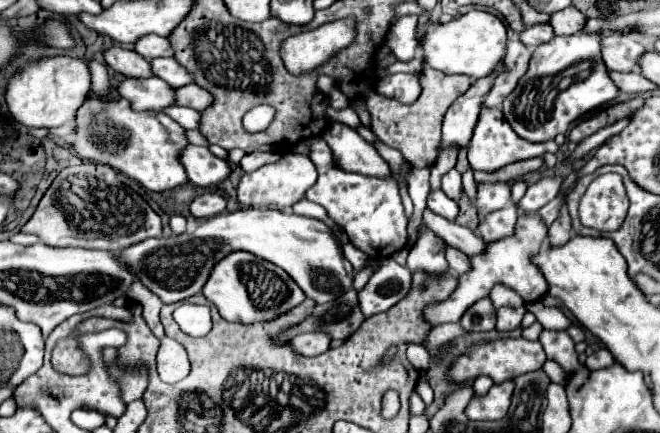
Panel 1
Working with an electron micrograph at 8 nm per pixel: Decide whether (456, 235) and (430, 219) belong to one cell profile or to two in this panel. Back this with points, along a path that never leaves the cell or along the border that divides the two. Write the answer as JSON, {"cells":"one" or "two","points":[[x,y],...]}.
{"cells":"one","points":[[445,229]]}

